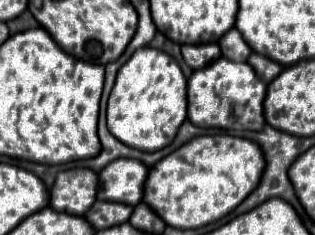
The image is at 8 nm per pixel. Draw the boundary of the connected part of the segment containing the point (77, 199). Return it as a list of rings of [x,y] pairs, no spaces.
[[[67,169],[57,173],[49,193],[49,207],[69,215],[85,215],[97,199],[97,173],[91,169]]]

